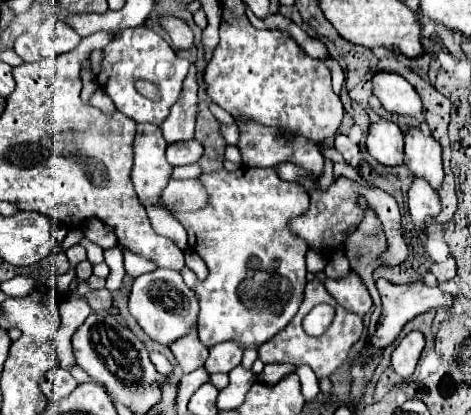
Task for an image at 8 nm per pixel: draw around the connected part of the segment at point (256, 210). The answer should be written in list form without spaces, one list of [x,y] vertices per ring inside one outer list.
[[[240,168],[236,172],[220,170],[204,174],[204,184],[212,194],[212,200],[206,208],[198,212],[174,212],[174,218],[186,228],[194,252],[206,262],[210,272],[204,282],[198,282],[194,286],[200,304],[200,342],[208,348],[226,340],[236,340],[242,348],[260,346],[288,326],[288,322],[296,316],[304,300],[304,256],[308,244],[288,228],[288,222],[296,216],[302,216],[308,210],[308,192],[296,182],[280,180],[276,168]]]

